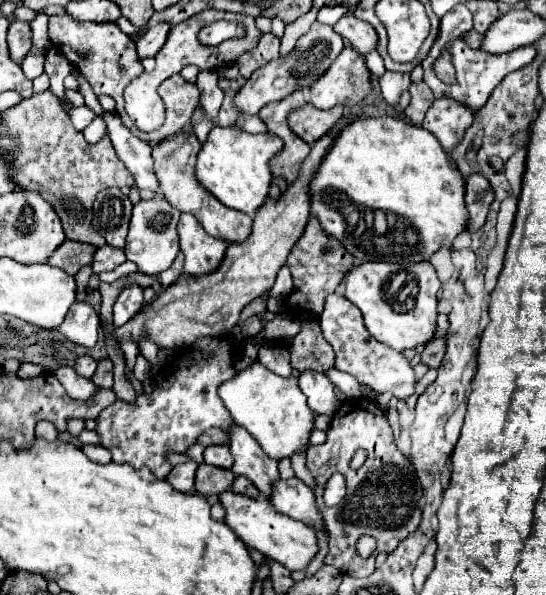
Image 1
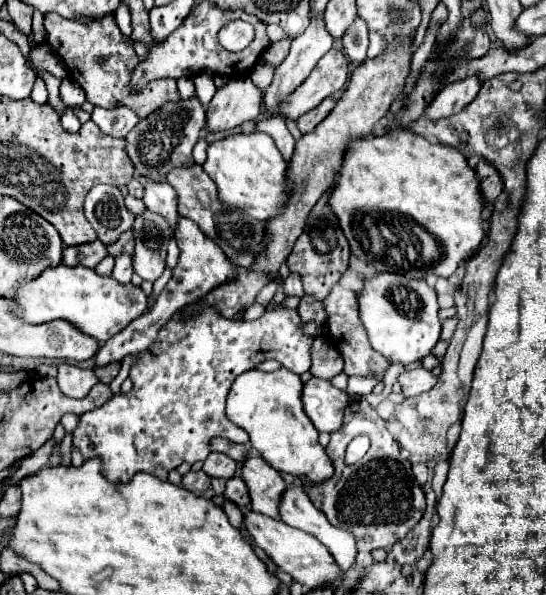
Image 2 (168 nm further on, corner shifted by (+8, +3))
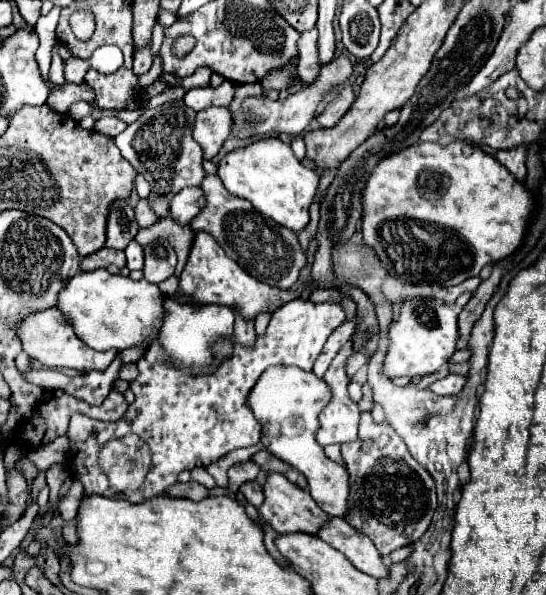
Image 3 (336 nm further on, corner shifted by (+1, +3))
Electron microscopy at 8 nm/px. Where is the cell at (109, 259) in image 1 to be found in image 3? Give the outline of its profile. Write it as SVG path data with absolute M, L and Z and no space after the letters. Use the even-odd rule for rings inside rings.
M167 215L167 217L161 217L155 225L147 227L147 229L139 229L135 241L144 247L160 237L167 239L177 251L177 261L179 263L175 267L175 275L179 277L181 271L183 271L183 265L187 261L187 255L189 255L195 231L191 227L181 227L179 223L171 221L171 217Z

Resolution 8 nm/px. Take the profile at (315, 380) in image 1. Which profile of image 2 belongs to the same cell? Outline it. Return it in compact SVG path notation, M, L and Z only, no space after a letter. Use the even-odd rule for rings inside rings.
M312 377L308 383L304 383L302 393L304 411L318 431L324 433L338 431L342 427L344 409L348 401L350 401L348 393L336 389L330 381Z

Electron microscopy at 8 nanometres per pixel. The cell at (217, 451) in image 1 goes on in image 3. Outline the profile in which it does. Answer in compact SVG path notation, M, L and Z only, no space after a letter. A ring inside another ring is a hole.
M245 461L245 463L235 463L229 469L229 491L237 491L243 483L253 481L259 473L259 467L253 461Z

